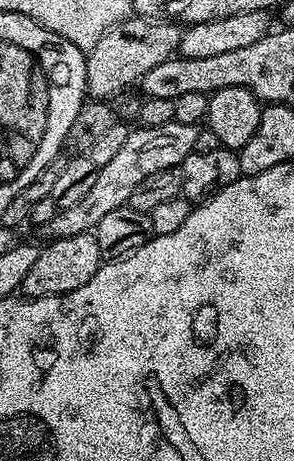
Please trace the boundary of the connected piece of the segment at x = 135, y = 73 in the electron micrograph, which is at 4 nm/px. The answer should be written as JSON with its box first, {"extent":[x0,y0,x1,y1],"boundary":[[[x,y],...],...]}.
{"extent":[86,16,183,100],"boundary":[[[138,16],[124,18],[109,28],[109,32],[105,32],[105,36],[101,36],[101,40],[97,40],[91,50],[86,51],[88,95],[95,100],[114,99],[114,94],[142,80],[149,68],[172,57],[179,49],[182,36],[183,30],[171,20],[152,20]]]}

